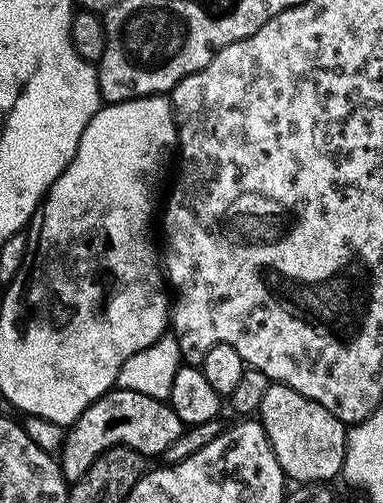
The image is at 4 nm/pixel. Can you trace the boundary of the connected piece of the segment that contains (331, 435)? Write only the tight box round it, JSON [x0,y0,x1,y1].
[257,383,347,485]

